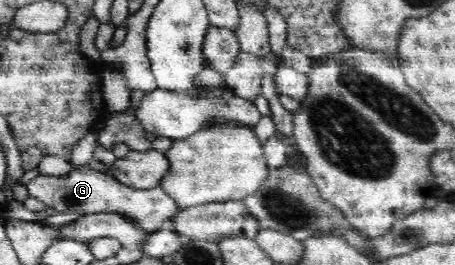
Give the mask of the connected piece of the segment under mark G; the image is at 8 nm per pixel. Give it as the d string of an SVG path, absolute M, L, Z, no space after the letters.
M87 166L72 169L66 175L38 175L27 183L28 194L43 201L47 207L57 212L78 211L84 215L100 212L114 212L132 218L142 230L149 234L158 230L172 230L172 215L180 211L176 200L168 197L168 193L160 185L152 189L136 189L120 183L115 177L94 171Z

